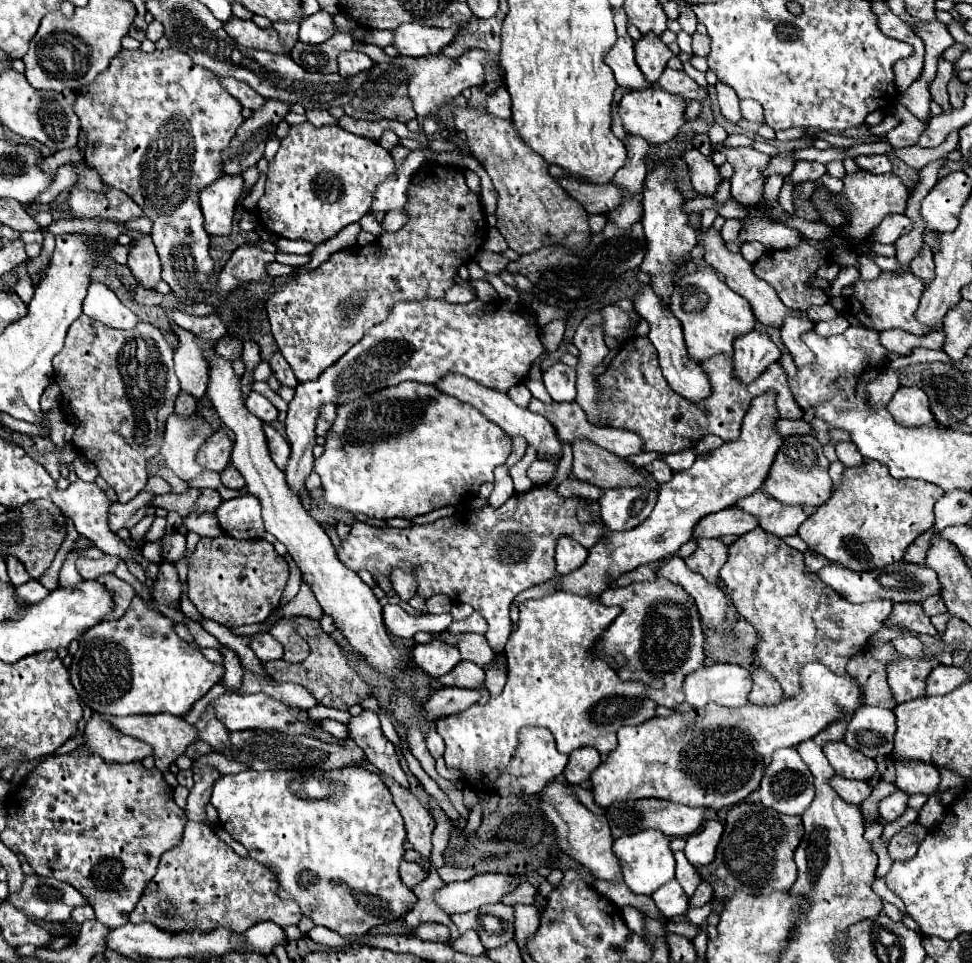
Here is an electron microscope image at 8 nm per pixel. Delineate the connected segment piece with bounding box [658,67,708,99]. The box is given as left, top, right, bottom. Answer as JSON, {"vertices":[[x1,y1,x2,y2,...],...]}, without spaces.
{"vertices":[[664,69,664,73,658,79,660,89,668,93,682,95,684,99,706,99,706,89,700,87,696,81,692,81,684,71,674,71,674,69]]}

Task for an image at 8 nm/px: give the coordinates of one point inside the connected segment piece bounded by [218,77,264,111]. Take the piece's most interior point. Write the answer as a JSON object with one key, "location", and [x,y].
{"location":[248,98]}

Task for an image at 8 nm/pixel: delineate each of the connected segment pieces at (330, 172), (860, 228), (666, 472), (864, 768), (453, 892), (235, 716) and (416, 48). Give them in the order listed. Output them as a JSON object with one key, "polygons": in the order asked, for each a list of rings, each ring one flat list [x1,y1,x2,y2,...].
{"polygons":[[[310,123,294,125,290,127,290,133,280,141,280,149,268,167,266,191,258,201,258,217,272,233,284,239,302,239,314,245,324,243,342,227,356,223,370,211,376,187,394,169,394,159,386,149,382,149,376,141,344,131,340,125,324,125,318,129]],[[858,171,854,175,846,175,842,193,852,203,852,209,844,211,846,223,840,229,836,229,836,231,846,235,846,239,852,245,866,241,870,237,870,233,880,225,880,221,886,215,890,215,890,213,904,213,906,199,908,199,908,189,900,181,900,177,896,177,894,173,874,175,874,173,868,173,868,171]],[[656,459,652,463,646,465,645,468,658,483,668,482,672,477,672,470,662,460]],[[844,741,840,743,828,743,824,747,824,753,836,771,836,775,844,779,858,779,858,781,870,781,876,773,874,759,862,755,860,751,854,751]],[[480,873,468,881,448,883,434,893,434,901,448,913,468,913,488,903,498,903,520,885,518,877,504,873]],[[226,691,224,695,220,695,218,699,214,699,210,703,214,707,214,715,220,719,220,723,228,729,228,731,244,731,244,729,280,729,284,733,292,733,292,735,306,735,306,725,300,723,292,713,290,707,270,699,264,693,256,693,256,695,248,695,248,693,234,693,234,691]],[[404,23,394,29,392,47,396,47,398,55,402,57,426,57,428,53,434,55,454,39,458,29,460,27,436,29,436,27,422,27,418,23]]]}

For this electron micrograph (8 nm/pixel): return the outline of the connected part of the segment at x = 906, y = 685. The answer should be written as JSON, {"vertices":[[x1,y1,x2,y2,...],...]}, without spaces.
{"vertices":[[902,659,888,665,888,685,898,703,922,697,926,693,926,679,932,671,932,661,918,659]]}

